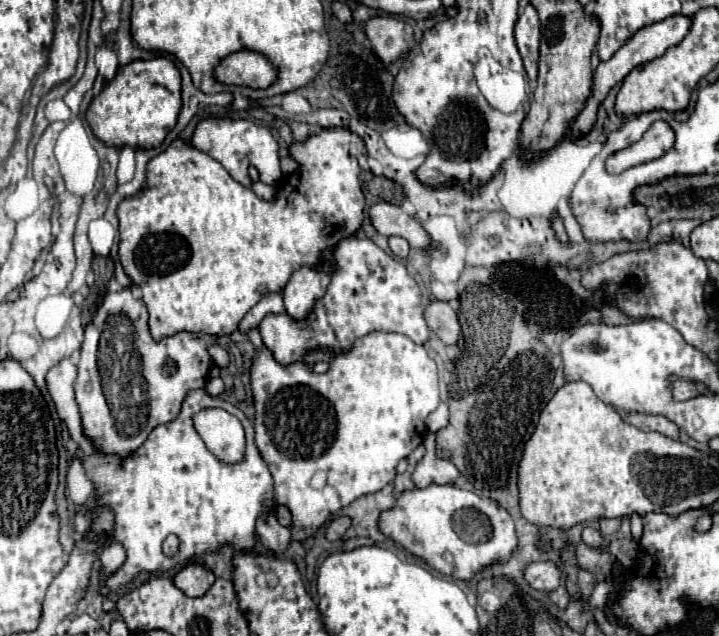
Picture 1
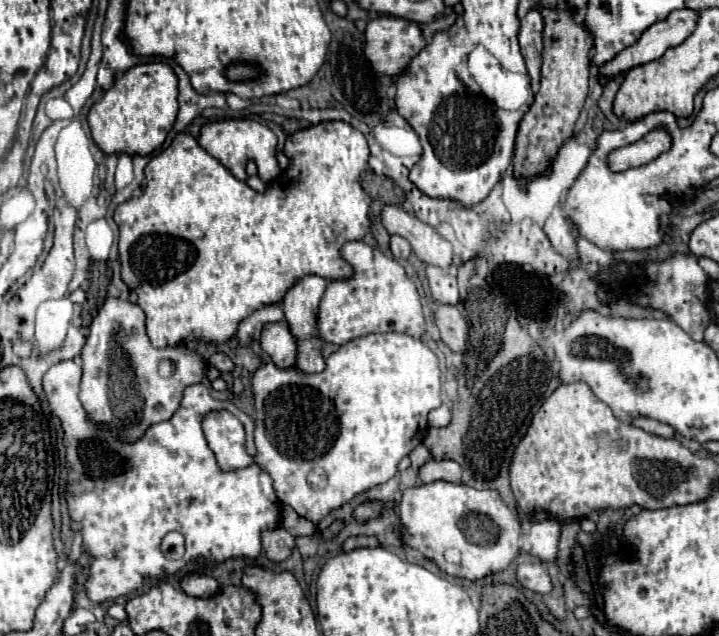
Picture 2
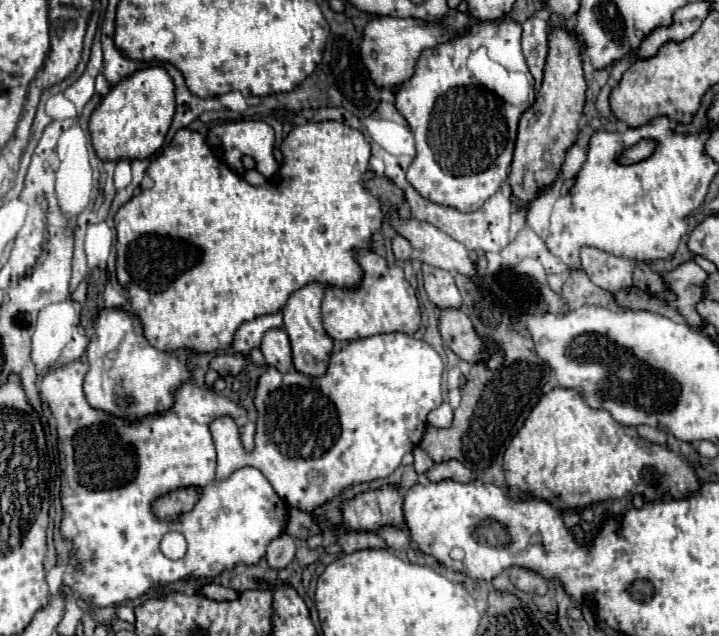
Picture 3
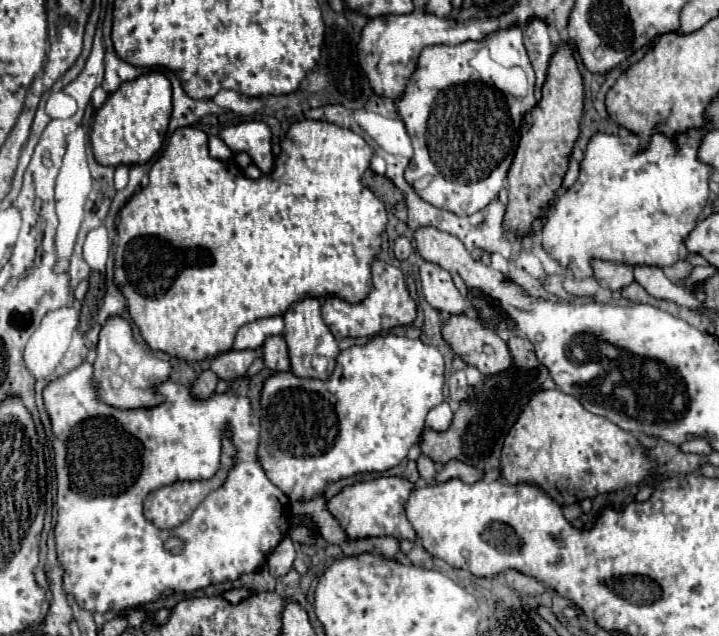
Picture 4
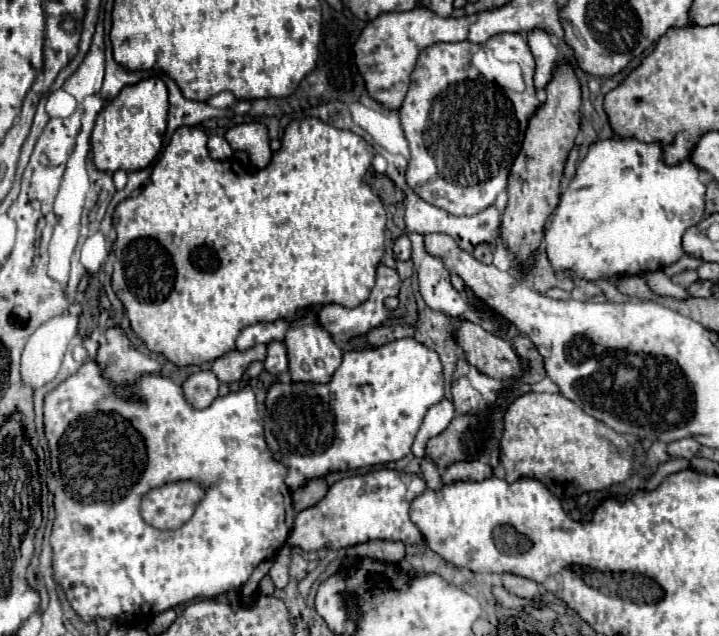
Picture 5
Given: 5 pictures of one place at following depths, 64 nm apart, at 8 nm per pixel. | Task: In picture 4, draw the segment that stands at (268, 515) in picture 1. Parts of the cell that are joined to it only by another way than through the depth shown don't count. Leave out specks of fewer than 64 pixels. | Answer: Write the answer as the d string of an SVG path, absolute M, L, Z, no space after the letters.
M288 536L282 538L282 540L272 548L272 552L270 552L270 556L268 556L270 574L272 574L272 576L284 576L284 574L292 568L294 556L296 556L294 542L292 542Z

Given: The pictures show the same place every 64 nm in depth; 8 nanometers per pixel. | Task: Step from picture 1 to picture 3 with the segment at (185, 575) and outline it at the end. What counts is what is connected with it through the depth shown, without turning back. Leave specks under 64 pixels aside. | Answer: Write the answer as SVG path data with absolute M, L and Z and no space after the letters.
M214 582L204 584L204 586L198 590L198 594L206 596L206 598L212 598L212 600L234 600L234 598L238 596L238 592L236 592L236 590L224 588L224 586L214 584Z

